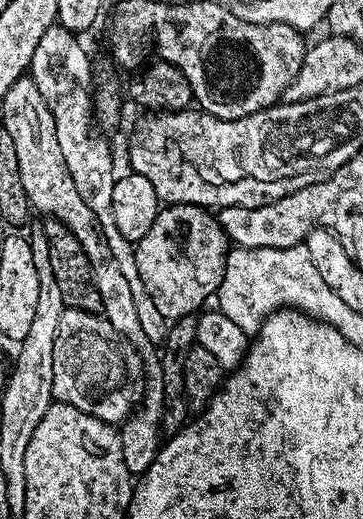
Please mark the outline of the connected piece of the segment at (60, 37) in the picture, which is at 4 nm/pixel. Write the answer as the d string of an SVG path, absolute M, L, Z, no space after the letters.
M55 24L50 27L50 29L46 30L44 36L40 38L40 42L38 42L36 50L34 50L28 74L33 82L35 82L36 87L38 87L46 108L52 114L56 127L56 140L59 143L60 152L66 161L74 185L83 201L94 212L102 228L102 235L105 238L106 245L112 253L112 258L115 258L116 266L122 271L123 277L127 279L128 286L131 287L132 298L135 299L136 314L139 315L139 323L143 327L144 336L148 338L150 344L160 346L166 341L170 324L167 318L162 316L162 313L154 306L154 302L152 302L152 298L144 286L143 279L140 278L139 266L136 264L135 245L131 241L126 240L120 234L119 227L116 226L115 214L112 211L112 193L115 189L115 182L118 176L116 171L114 172L114 158L109 142L104 138L94 138L93 134L90 133L90 122L94 120L92 64L85 48L80 44L79 40L81 39L75 33L70 32L62 25Z

